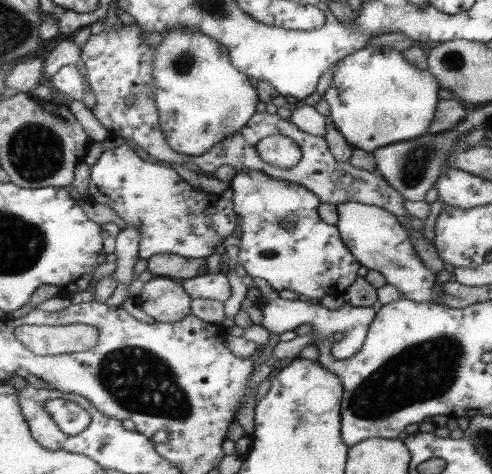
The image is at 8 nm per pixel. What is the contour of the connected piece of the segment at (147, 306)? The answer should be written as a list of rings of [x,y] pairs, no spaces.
[[[156,276],[145,283],[138,302],[156,322],[178,323],[193,313],[194,299],[179,280]]]

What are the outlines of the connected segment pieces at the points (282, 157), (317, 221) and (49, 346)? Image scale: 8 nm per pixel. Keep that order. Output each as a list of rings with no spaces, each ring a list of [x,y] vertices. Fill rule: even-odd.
[[[282,134],[266,136],[258,142],[260,158],[276,168],[292,168],[301,159],[300,146]]]
[[[236,169],[230,187],[233,189],[233,202],[236,215],[241,224],[241,242],[239,245],[238,261],[244,266],[252,278],[266,280],[276,292],[292,290],[305,299],[321,299],[323,296],[342,295],[348,286],[358,278],[360,261],[344,246],[336,225],[326,224],[318,214],[320,200],[314,192],[300,184],[276,180],[266,176],[260,170]],[[282,220],[294,223],[294,228],[288,230],[282,226]]]
[[[86,324],[25,325],[15,332],[16,337],[39,356],[59,356],[74,352],[88,352],[100,343],[100,330]]]

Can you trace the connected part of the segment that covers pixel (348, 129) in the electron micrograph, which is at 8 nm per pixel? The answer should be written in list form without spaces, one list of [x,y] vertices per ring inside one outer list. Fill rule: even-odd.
[[[378,45],[356,49],[335,63],[335,66],[332,81],[323,99],[328,102],[330,111],[328,120],[354,148],[374,152],[374,149],[385,147],[387,144],[414,140],[428,133],[428,126],[438,107],[438,90],[441,89],[438,79],[430,73],[428,68],[420,69],[408,63],[402,52],[395,48]]]

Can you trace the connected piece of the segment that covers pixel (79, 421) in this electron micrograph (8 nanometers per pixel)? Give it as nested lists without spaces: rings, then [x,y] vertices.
[[[56,398],[56,400],[50,400],[46,408],[65,434],[82,434],[93,424],[92,413],[80,403],[65,398]]]

